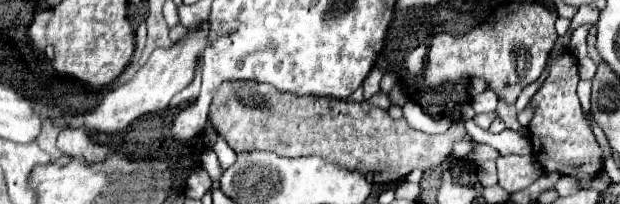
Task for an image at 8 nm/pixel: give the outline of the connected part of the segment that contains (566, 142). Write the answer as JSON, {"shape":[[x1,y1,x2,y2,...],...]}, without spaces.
{"shape":[[566,50,562,54,550,54,548,58,548,76,542,88,534,94,532,106,534,116,528,124,530,142,534,146,534,156,546,172,556,172,560,176,570,176,578,182,578,188,584,188,602,172,602,150,596,142,590,126,586,124,580,100,576,96,578,86,578,64,576,56]]}

